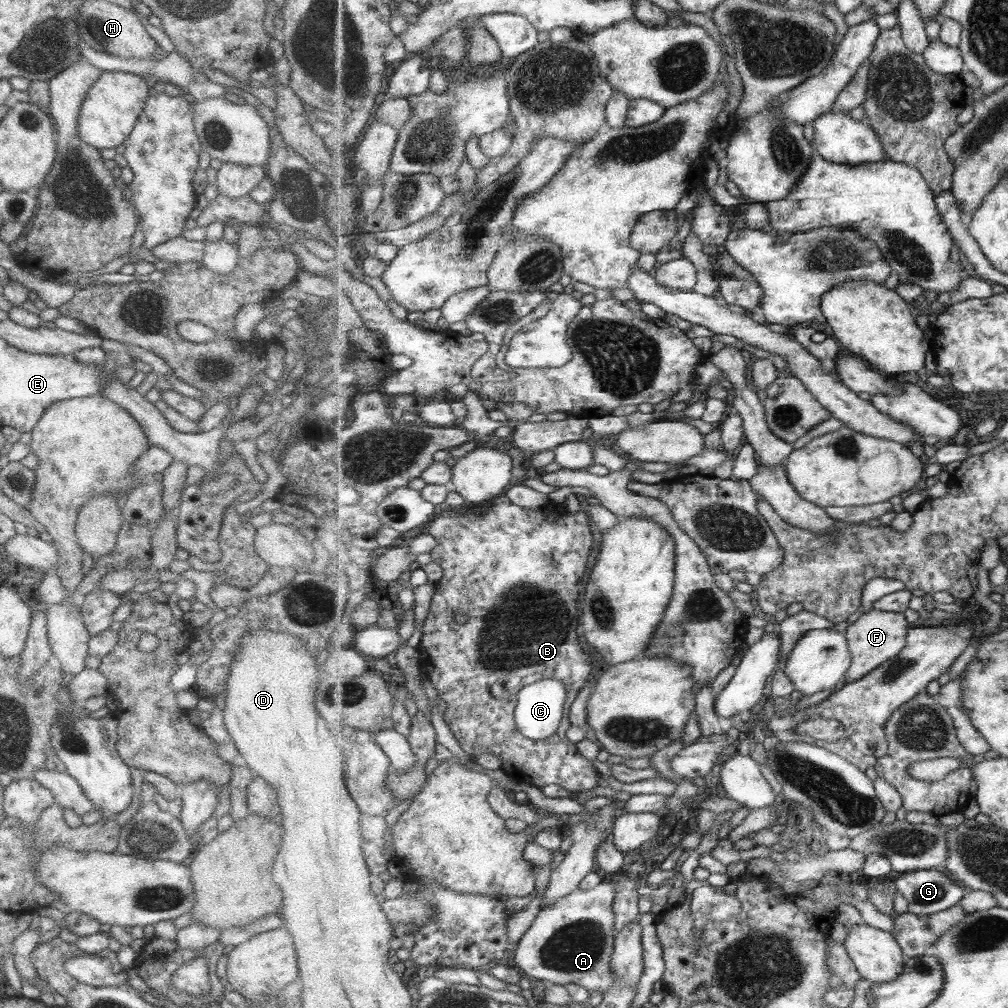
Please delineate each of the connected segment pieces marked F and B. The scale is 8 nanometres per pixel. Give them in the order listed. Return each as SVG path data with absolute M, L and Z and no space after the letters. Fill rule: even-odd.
M875 609L868 613L862 613L846 629L848 645L854 660L851 668L847 671L844 683L861 680L890 658L895 658L905 648L910 628L911 624L906 619L905 613L883 612Z
M506 495L490 502L487 506L472 506L457 510L440 510L438 515L432 519L421 533L430 534L436 539L437 544L431 549L430 557L437 566L442 568L444 575L438 582L439 585L437 585L435 594L432 596L428 615L423 622L421 641L415 650L419 654L419 668L426 674L435 690L437 690L438 696L448 706L446 712L443 714L444 720L459 742L462 750L467 755L473 758L478 754L491 752L501 760L501 769L517 783L528 782L529 784L533 784L533 786L539 787L547 786L547 784L558 784L566 790L575 793L593 790L599 784L600 777L597 768L593 766L593 762L579 754L576 742L569 740L567 734L567 731L572 727L568 708L577 700L579 692L585 688L587 678L592 676L591 672L593 672L591 656L585 652L584 646L581 646L581 638L579 638L579 632L577 632L577 628L579 628L579 616L581 616L581 608L579 608L577 600L579 600L579 584L581 584L581 578L583 578L585 572L588 572L589 558L591 558L591 552L589 550L595 546L595 538L593 538L593 532L591 532L592 526L589 526L589 524L592 524L592 520L589 520L589 516L587 516L588 512L579 510L576 513L567 513L563 511L554 521L549 522L546 511L547 508L533 510L532 508L517 506ZM453 612L465 614L468 617L466 623L459 625L453 621ZM543 679L562 680L566 684L568 695L567 699L562 701L561 714L563 717L558 731L545 740L533 740L532 738L527 738L518 729L515 711L517 704L520 704L518 699L520 690L525 688L525 686L529 686L529 684L533 684L535 681Z

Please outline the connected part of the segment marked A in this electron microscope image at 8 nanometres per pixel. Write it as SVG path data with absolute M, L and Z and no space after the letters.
M605 879L599 886L587 890L579 887L573 893L553 903L544 903L529 930L520 938L514 957L516 967L525 975L533 977L537 982L551 982L567 987L575 983L585 987L591 994L601 991L604 995L615 983L615 974L611 970L611 958L614 954L615 918L614 901L617 896L617 886Z

